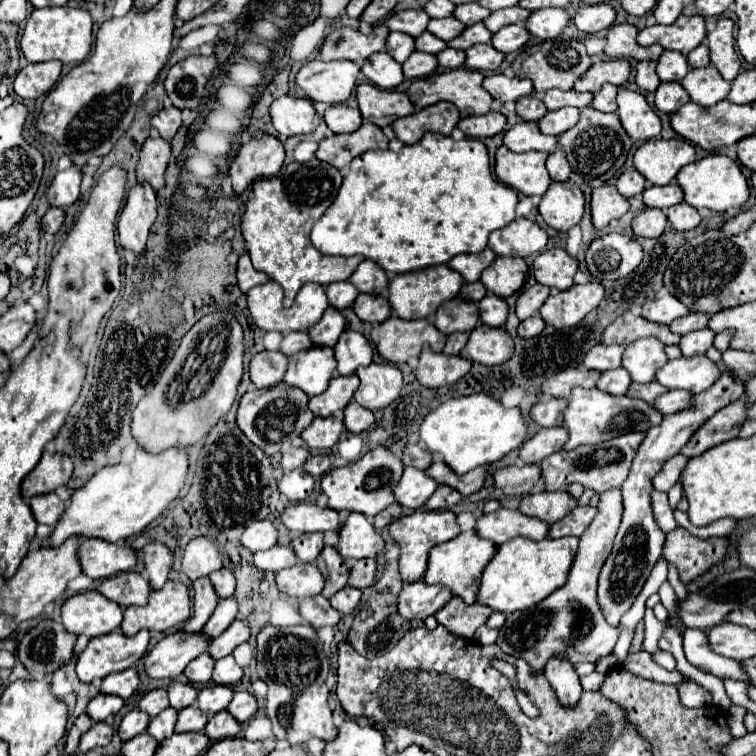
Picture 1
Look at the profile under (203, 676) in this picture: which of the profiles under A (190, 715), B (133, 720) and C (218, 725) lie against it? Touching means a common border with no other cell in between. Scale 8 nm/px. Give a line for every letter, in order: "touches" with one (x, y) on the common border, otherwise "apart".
A: apart
B: apart
C: apart

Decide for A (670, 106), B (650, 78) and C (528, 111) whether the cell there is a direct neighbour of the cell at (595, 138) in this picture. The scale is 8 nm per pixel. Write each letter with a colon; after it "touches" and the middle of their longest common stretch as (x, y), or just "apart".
A: apart
B: apart
C: apart

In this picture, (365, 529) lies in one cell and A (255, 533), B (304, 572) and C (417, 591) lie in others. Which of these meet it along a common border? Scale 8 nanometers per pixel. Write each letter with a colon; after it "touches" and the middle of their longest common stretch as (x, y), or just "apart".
A: apart
B: apart
C: apart

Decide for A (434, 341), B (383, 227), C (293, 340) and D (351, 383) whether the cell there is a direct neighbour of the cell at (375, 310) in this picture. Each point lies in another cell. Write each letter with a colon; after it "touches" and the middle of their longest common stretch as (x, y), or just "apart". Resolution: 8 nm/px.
A: touches (383, 321)
B: apart
C: apart
D: apart

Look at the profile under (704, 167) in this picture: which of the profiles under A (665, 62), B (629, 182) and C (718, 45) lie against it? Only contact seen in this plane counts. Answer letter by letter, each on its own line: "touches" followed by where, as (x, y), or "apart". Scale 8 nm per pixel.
A: apart
B: apart
C: apart

